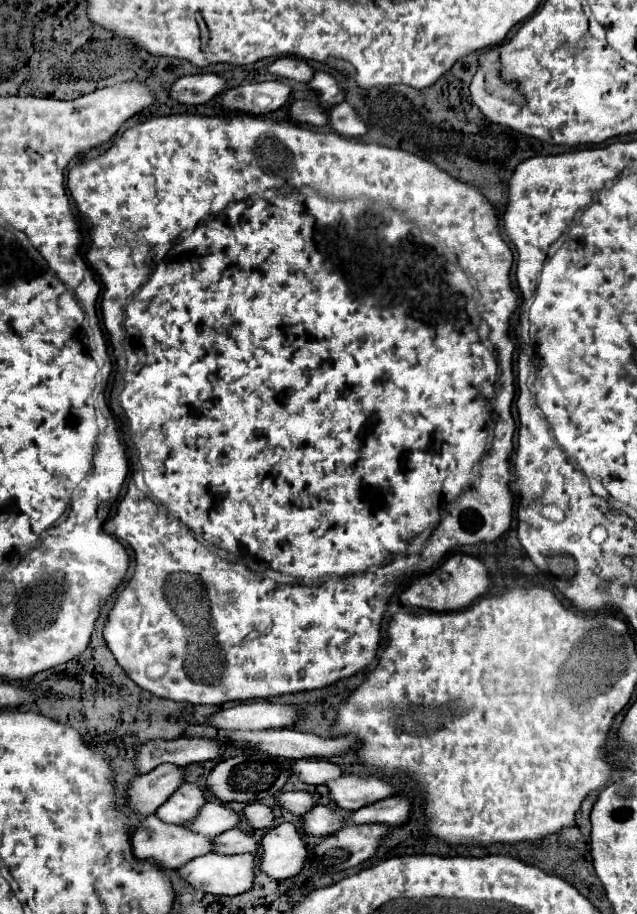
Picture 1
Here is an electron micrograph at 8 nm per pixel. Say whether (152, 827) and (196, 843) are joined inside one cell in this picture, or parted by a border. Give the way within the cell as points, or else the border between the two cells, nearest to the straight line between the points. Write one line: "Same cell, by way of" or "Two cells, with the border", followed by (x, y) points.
Same cell, by way of (177, 842)

